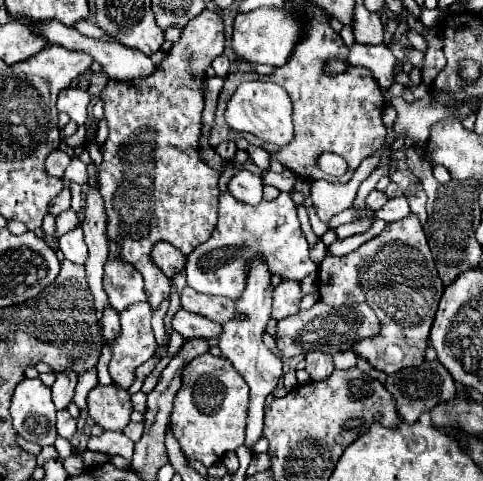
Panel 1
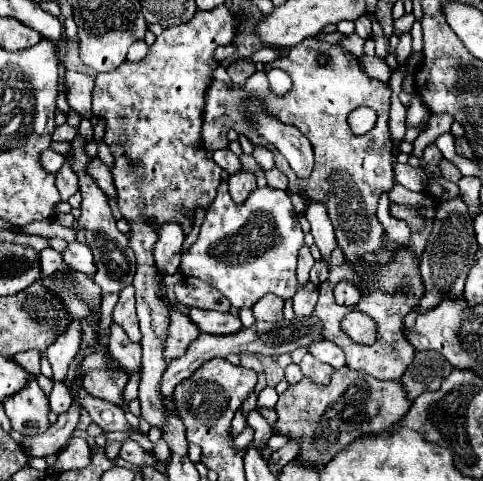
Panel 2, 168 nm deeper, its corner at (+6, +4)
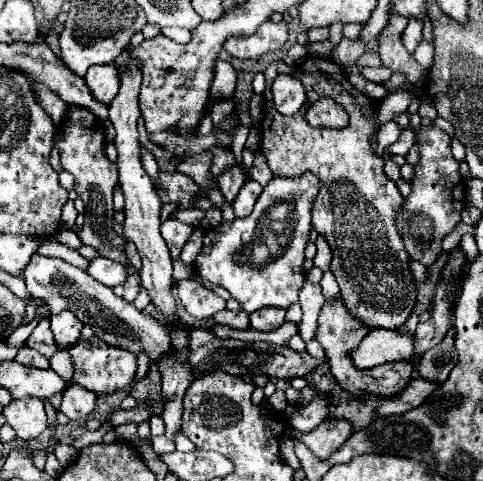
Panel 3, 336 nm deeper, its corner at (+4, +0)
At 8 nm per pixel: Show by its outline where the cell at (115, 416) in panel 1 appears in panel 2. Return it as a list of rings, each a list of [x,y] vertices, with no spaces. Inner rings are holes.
[[[106,370],[106,374],[88,372],[82,380],[82,386],[90,396],[116,404],[116,406],[122,406],[126,382],[128,382],[128,376],[124,372],[108,372]]]

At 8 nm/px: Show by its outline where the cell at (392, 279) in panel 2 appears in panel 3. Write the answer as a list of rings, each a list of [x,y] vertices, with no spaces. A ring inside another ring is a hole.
[[[340,297],[334,302],[326,302],[320,318],[318,318],[318,332],[316,332],[316,340],[324,346],[326,350],[326,358],[328,364],[332,368],[334,378],[338,380],[338,386],[346,392],[350,392],[352,396],[362,396],[362,394],[372,394],[372,396],[396,396],[398,392],[402,392],[402,388],[406,388],[406,384],[410,382],[410,374],[412,374],[412,362],[388,362],[370,370],[358,370],[352,360],[348,358],[348,350],[358,346],[360,340],[368,334],[370,330],[366,326],[362,326],[358,320],[354,320],[354,316],[350,316],[350,312],[344,308]]]

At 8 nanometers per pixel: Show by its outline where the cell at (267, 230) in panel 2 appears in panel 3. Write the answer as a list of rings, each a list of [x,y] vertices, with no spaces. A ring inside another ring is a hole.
[[[312,172],[298,178],[274,176],[248,218],[224,224],[206,236],[202,252],[194,262],[198,274],[226,288],[248,314],[266,306],[286,310],[298,302],[298,292],[304,284],[304,248],[312,230],[310,212],[318,190],[320,182]]]

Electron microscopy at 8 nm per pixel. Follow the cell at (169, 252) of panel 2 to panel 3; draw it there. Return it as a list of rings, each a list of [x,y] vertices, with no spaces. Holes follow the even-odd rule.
[[[166,220],[162,226],[160,226],[160,232],[162,232],[162,238],[166,240],[166,246],[170,250],[170,256],[172,260],[176,260],[184,248],[184,244],[188,242],[188,238],[192,236],[192,226],[190,224],[184,224],[180,220]]]

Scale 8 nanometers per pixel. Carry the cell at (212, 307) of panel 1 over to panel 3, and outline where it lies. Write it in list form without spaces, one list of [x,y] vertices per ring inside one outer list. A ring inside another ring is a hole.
[[[180,280],[178,284],[178,296],[180,296],[180,302],[184,304],[186,312],[198,320],[202,318],[210,318],[214,316],[216,312],[224,310],[226,308],[226,300],[216,296],[212,290],[200,286],[198,282],[194,280]]]

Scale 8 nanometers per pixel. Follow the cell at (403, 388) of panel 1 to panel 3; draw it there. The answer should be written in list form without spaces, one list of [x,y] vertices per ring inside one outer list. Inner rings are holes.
[[[450,328],[444,340],[426,352],[418,362],[418,376],[426,380],[442,382],[458,362],[458,352],[454,348],[454,328]]]

